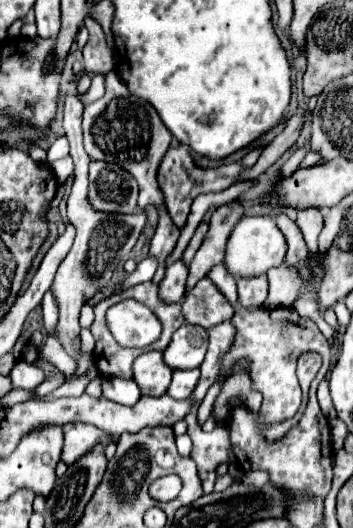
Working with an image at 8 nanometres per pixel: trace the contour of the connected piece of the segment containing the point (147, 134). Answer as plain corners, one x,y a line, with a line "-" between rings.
112,71
106,75
105,89
105,94
100,100
96,100
84,108
84,122
82,122
84,150
90,156
90,160
114,162
114,164
122,166
126,172
130,172
140,186
138,206
140,204
152,204
158,208
160,220
158,220
158,228
156,228
156,234
154,234
152,246
150,246
150,254
156,256
158,264
160,264
158,272
152,278
152,282
158,284
164,278
164,260
172,252
172,248
176,246
176,240
180,236
180,228
168,216
164,194
162,194
158,180
156,180
158,166
160,166
160,162
162,162
162,158
170,146
172,134
162,124
162,120
160,120
158,112
152,108
152,104
148,104
142,98
132,96
128,92
128,88
124,88
124,84
120,82
116,72

